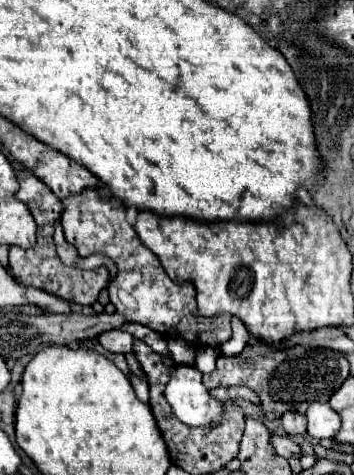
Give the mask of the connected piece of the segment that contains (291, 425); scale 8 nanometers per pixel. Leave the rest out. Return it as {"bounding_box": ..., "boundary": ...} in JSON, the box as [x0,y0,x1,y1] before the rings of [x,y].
{"bounding_box":[281,413,307,435],"boundary":[[[285,413],[281,417],[281,423],[283,423],[283,429],[287,435],[303,435],[307,433],[307,421],[305,421],[305,415],[301,413]]]}

